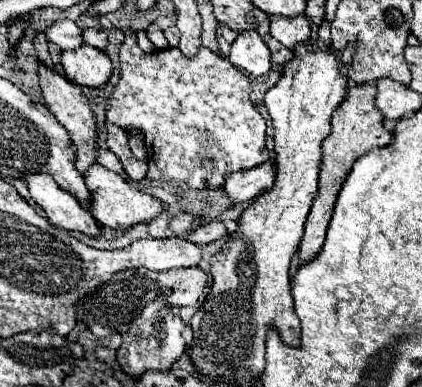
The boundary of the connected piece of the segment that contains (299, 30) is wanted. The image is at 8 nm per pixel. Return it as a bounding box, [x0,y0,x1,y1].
[270,16,310,50]

